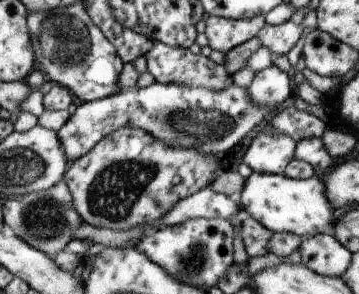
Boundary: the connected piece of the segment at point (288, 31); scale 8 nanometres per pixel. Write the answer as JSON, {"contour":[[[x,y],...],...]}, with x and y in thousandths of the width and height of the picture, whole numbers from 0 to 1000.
{"contour":[[[802,65],[774,85],[730,85],[713,126],[727,156],[744,163],[758,187],[783,187],[797,184],[830,143],[844,99]]]}

